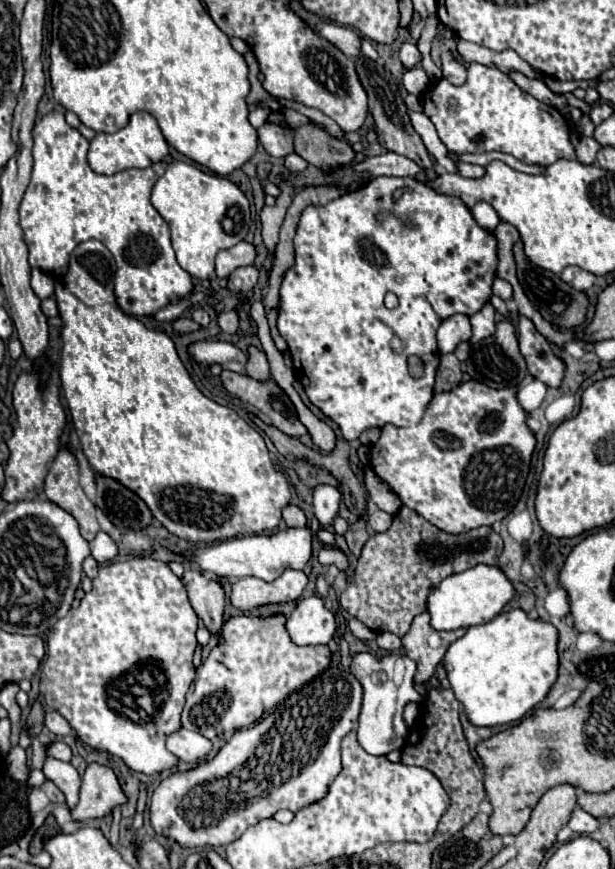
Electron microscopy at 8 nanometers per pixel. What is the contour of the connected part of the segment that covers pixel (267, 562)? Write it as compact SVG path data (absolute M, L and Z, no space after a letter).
M287 527L271 535L235 537L235 539L217 543L215 547L205 547L205 549L187 551L187 553L191 557L191 563L207 573L217 573L221 577L231 577L231 579L253 575L265 581L273 581L285 569L303 569L307 565L307 561L311 559L311 539L313 537L319 537L319 541L325 547L335 547L335 535L329 529L317 529L317 533L313 533L309 527Z

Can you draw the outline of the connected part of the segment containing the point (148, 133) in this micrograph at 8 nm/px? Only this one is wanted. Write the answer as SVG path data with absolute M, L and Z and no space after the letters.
M137 111L131 115L129 123L119 129L117 133L97 133L95 139L91 141L89 147L89 165L95 173L103 173L103 175L113 175L125 169L143 169L149 167L151 163L157 163L161 159L165 159L169 155L169 145L155 121L155 117L151 117L145 111Z

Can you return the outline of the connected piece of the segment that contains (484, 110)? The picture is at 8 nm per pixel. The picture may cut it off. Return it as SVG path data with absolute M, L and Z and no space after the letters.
M471 63L469 77L459 87L447 79L439 79L423 95L423 113L437 127L439 139L445 147L457 155L501 151L519 161L539 163L545 167L559 159L577 159L567 117L525 93L507 73L495 67Z

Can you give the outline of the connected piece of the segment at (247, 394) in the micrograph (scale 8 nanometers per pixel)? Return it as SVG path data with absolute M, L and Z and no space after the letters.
M223 371L221 381L231 395L253 405L271 421L271 425L275 425L285 435L301 437L307 433L303 423L297 419L293 403L275 381L259 383L247 375L237 375L233 371Z

